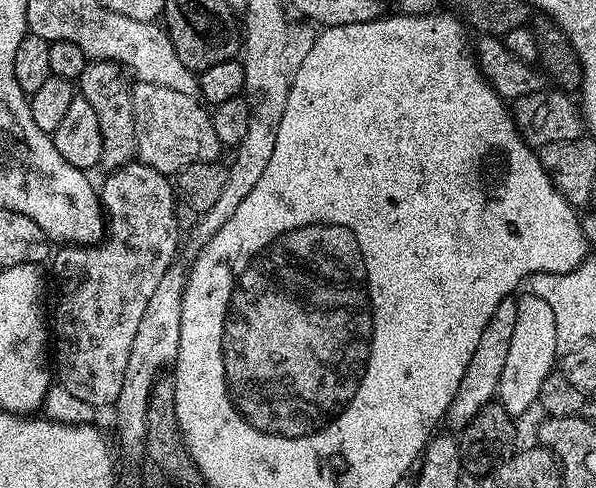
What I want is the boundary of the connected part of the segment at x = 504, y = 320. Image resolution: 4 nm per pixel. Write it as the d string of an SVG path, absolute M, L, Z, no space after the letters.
M512 297L505 298L495 312L491 312L491 320L487 320L487 328L483 328L483 337L471 356L471 364L467 364L467 372L463 372L463 380L459 383L459 392L455 392L455 400L451 400L447 411L448 429L460 432L465 425L489 402L497 398L497 389L506 363L507 352L510 349L511 336L514 335L516 316L516 301Z

